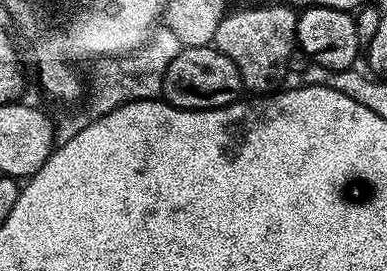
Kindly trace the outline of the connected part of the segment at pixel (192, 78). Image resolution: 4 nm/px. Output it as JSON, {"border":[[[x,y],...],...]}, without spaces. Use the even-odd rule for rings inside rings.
{"border":[[[209,44],[184,47],[169,63],[164,75],[161,96],[170,105],[181,109],[215,109],[230,105],[243,96],[240,71],[236,71],[236,63],[228,59],[220,50]]]}

